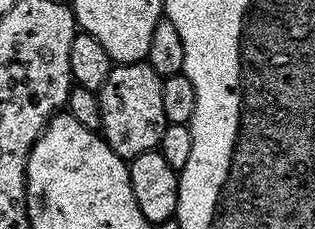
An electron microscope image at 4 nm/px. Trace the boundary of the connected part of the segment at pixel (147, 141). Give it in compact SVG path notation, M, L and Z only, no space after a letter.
M146 62L138 64L116 64L110 70L110 78L99 90L102 135L114 154L126 162L159 149L160 139L168 125L166 110L162 106L163 79Z

